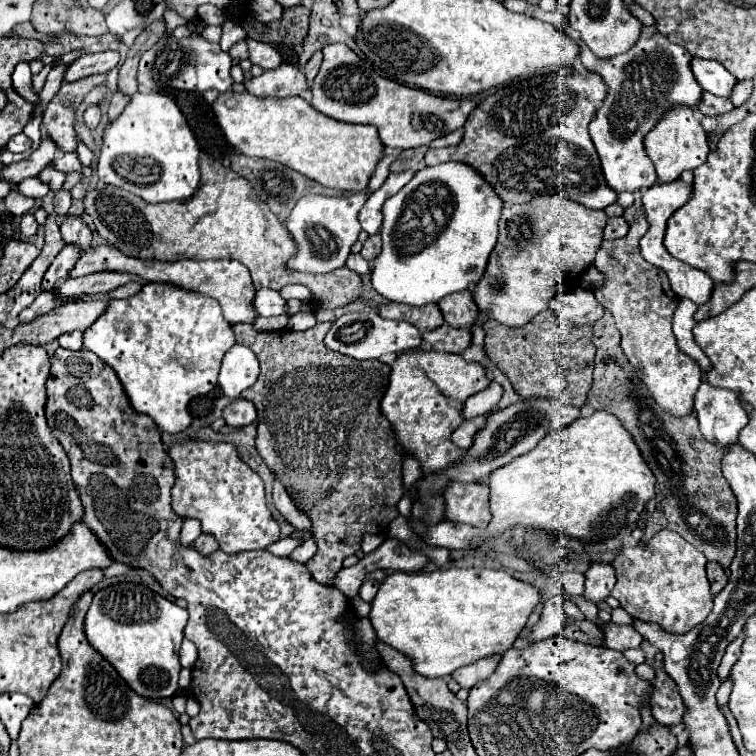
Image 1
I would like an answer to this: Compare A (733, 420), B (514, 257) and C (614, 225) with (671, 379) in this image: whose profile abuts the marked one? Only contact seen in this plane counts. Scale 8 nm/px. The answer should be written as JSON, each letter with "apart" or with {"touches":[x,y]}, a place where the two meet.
{"A":{"touches":[695,394]},"B":{"touches":[596,251]},"C":{"touches":[621,236]}}

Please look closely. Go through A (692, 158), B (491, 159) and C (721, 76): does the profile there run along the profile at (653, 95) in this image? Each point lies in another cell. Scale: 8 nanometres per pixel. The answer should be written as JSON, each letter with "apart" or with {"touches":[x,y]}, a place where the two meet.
{"A":{"touches":[652,129]},"B":{"touches":[593,142]},"C":{"touches":[694,75]}}

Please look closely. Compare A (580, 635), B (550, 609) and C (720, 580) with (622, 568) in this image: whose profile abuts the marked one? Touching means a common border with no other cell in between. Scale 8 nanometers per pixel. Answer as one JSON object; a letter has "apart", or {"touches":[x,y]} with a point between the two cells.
{"A":"apart","B":"apart","C":{"touches":[708,579]}}

